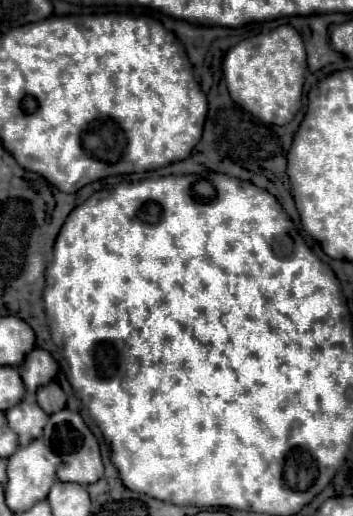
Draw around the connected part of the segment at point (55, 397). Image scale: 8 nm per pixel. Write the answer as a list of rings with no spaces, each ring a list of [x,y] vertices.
[[[49,383],[49,385],[43,385],[37,389],[37,405],[47,413],[57,413],[65,407],[65,401],[67,401],[67,395],[63,393],[63,389],[57,385],[57,383]]]

